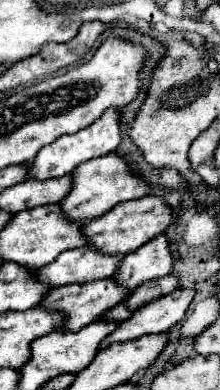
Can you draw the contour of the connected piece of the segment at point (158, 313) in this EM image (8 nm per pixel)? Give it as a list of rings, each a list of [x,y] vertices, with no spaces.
[[[177,289],[175,293],[163,295],[159,299],[141,305],[127,321],[121,321],[117,329],[101,341],[99,349],[105,349],[115,341],[131,341],[143,335],[169,331],[175,323],[179,323],[185,317],[191,299],[193,299],[193,291]]]

